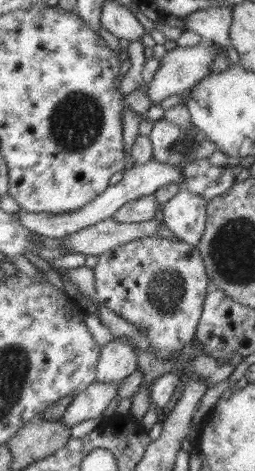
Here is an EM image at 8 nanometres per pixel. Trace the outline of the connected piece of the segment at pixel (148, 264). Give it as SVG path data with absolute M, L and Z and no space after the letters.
M157 235L146 236L109 249L98 256L93 269L97 299L117 316L136 326L149 340L155 357L174 357L187 343L193 342L204 298L211 287L199 249L182 240L172 241Z

